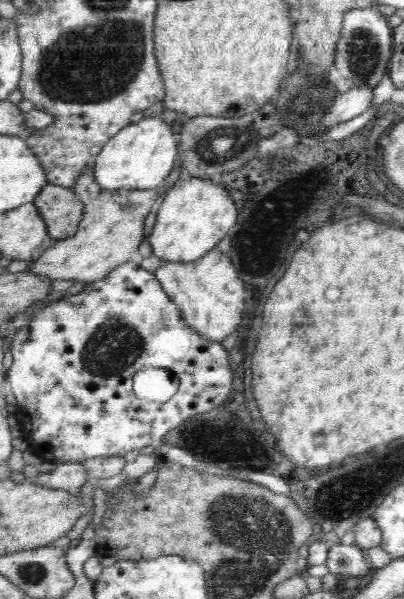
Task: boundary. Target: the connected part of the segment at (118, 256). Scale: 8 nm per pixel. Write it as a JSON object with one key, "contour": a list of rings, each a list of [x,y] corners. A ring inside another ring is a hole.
{"contour":[[[88,167],[77,176],[72,189],[84,204],[83,217],[76,233],[69,238],[56,240],[38,258],[28,265],[27,271],[36,275],[46,275],[51,281],[75,281],[94,283],[104,279],[113,268],[130,261],[138,252],[144,233],[144,221],[150,213],[154,201],[158,199],[158,189],[136,190],[121,188],[108,191],[96,184],[92,168]]]}

